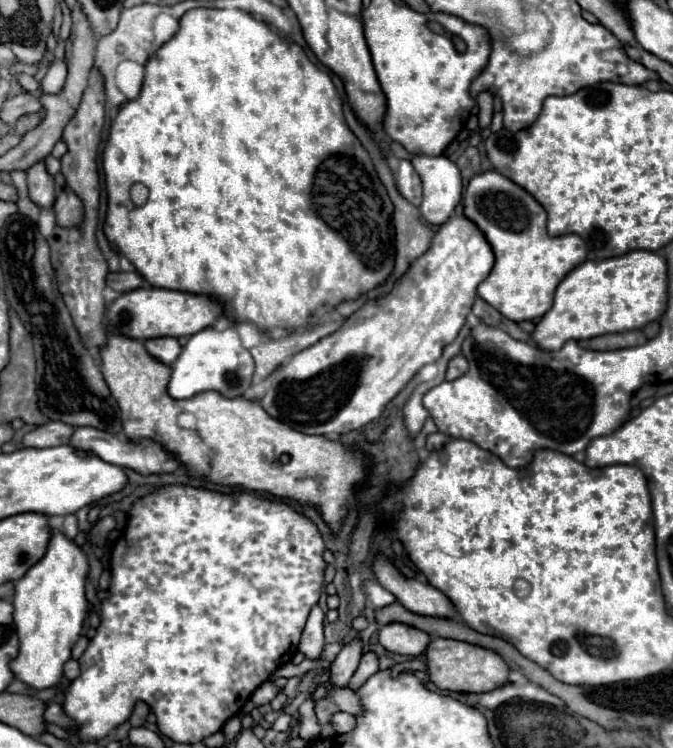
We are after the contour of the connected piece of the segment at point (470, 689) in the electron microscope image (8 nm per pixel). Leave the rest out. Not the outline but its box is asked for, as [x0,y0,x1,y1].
[427,637,509,693]

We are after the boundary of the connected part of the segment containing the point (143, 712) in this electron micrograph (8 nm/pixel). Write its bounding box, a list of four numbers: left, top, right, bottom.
[129,701,149,727]

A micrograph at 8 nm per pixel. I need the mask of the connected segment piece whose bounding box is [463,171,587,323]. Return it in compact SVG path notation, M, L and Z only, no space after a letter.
M487 171L475 175L465 191L465 217L469 217L473 223L479 225L479 229L485 233L487 241L493 247L495 253L495 267L487 275L487 279L479 285L477 293L481 299L485 299L489 305L493 305L497 311L501 311L511 321L531 321L543 317L551 305L557 285L565 279L565 275L581 265L587 259L587 245L579 235L559 235L549 237L547 235L547 213L545 209L535 201L533 195L529 195L523 187L515 185L511 179L503 177L497 171Z

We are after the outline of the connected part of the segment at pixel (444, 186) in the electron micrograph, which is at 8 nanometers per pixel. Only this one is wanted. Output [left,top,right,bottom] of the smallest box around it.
[411,155,463,225]

